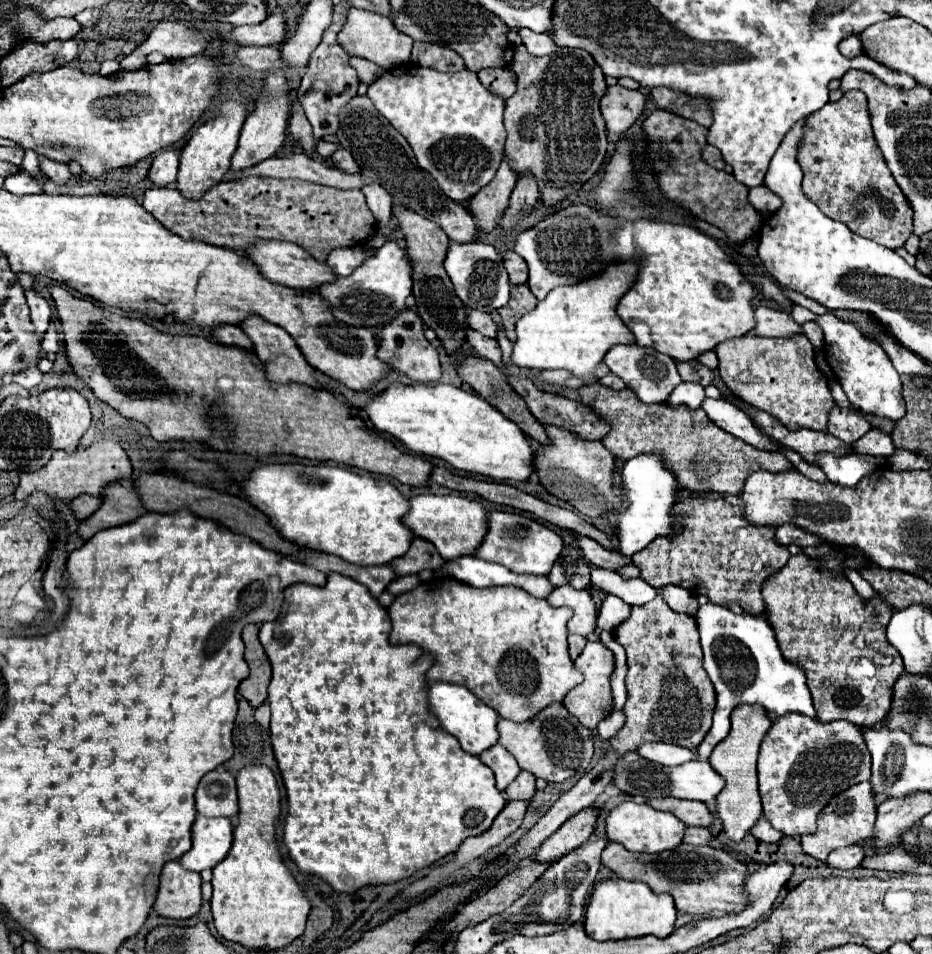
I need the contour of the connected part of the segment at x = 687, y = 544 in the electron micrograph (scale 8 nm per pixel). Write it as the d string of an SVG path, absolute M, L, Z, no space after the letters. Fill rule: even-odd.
M686 498L682 500L682 512L684 528L680 534L672 538L656 538L652 544L648 544L648 548L640 550L632 558L634 566L638 566L642 572L642 578L654 588L674 584L686 588L694 596L706 594L714 604L736 602L750 614L762 614L766 610L766 602L762 598L762 584L768 580L768 576L778 572L790 558L788 548L776 544L774 540L776 526L758 526L748 522L744 516L744 506L732 506L724 498Z

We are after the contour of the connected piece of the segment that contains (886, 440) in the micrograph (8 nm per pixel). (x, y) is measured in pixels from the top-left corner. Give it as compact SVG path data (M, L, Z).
M874 428L866 436L862 436L860 442L856 442L852 446L858 454L868 454L874 458L888 458L888 456L892 456L892 450L894 450L892 438L882 432L876 432Z

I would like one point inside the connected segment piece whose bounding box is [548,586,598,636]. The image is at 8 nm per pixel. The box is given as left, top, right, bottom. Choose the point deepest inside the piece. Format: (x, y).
(583, 622)

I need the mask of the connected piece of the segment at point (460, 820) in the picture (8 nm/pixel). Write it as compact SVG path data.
M330 572L328 574L328 580L324 586L314 586L314 584L292 584L284 590L284 612L278 620L274 622L266 622L260 626L260 642L264 646L264 650L268 652L268 658L270 658L270 664L272 664L272 682L270 682L270 688L268 688L268 704L272 708L272 722L270 722L270 738L272 738L272 748L274 748L274 756L278 760L278 766L280 766L280 772L282 772L282 778L284 778L284 786L286 786L286 794L288 794L288 818L286 818L286 828L284 828L284 844L288 846L290 850L290 856L292 860L298 864L298 868L302 872L310 872L310 874L316 874L320 878L324 878L336 892L356 892L358 888L362 886L376 886L376 884L392 884L392 882L398 882L402 878L408 878L412 876L416 870L420 868L426 868L430 864L434 864L436 860L440 860L442 856L446 854L452 854L458 850L458 846L468 838L468 836L478 836L482 832L486 832L494 818L498 816L498 812L506 806L506 800L502 796L500 790L496 790L494 786L494 776L490 772L490 768L486 764L480 762L480 758L464 752L458 744L458 740L454 736L450 736L448 732L444 732L436 720L436 716L432 716L430 708L428 708L428 682L426 682L426 672L428 668L432 666L432 656L428 652L424 652L422 648L418 648L416 644L400 644L400 646L394 646L390 644L388 636L390 636L390 630L392 630L392 624L390 624L390 616L386 612L386 608L380 606L380 602L368 592L368 588L364 588L362 584L356 584L354 580L348 580L346 576L340 576L340 574L334 574Z

